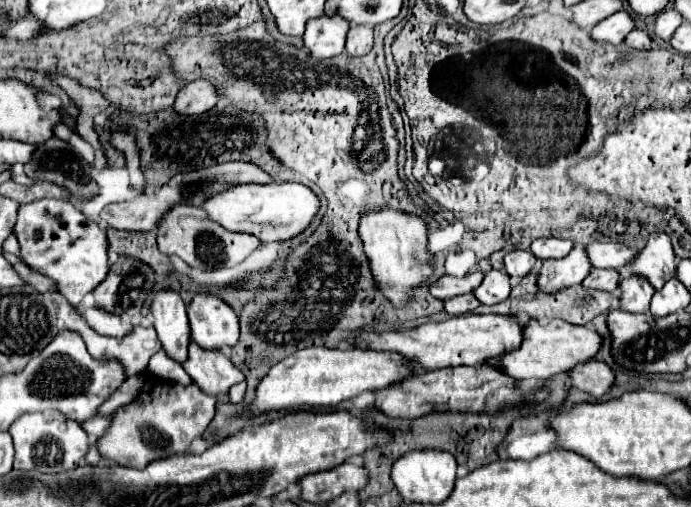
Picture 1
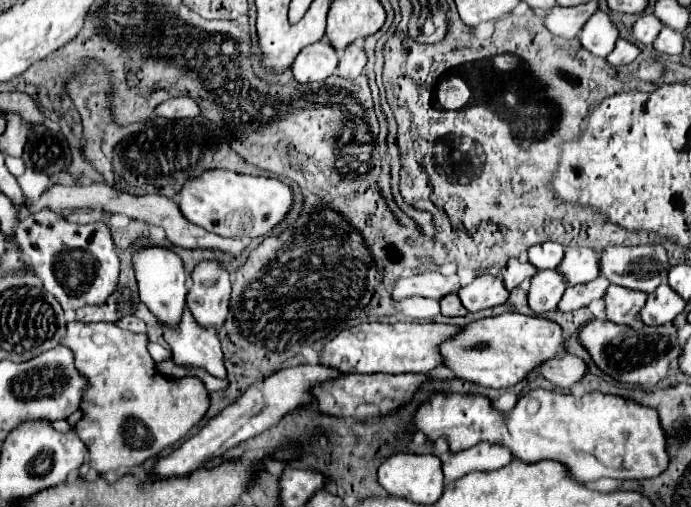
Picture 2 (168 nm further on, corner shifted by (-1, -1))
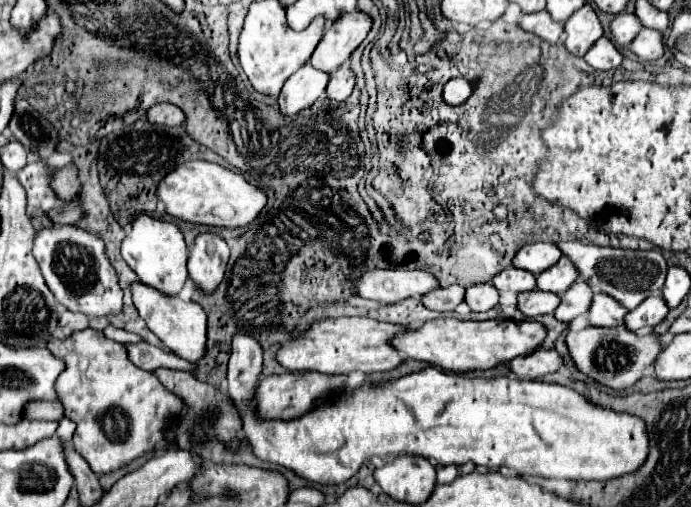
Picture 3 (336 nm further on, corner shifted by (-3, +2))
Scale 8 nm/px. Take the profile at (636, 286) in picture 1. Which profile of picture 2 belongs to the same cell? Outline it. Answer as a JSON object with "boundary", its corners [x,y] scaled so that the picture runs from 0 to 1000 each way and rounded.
{"boundary":[[[883,562],[874,582],[877,629],[909,645],[926,641],[923,613],[926,606],[932,606],[932,590],[935,582],[926,582],[926,574],[903,574],[903,566]]]}

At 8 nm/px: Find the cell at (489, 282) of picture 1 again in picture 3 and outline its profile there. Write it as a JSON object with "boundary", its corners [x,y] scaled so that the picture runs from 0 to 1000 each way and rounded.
{"boundary":[[[709,556],[686,560],[674,568],[674,600],[686,615],[703,615],[721,600],[721,572]]]}

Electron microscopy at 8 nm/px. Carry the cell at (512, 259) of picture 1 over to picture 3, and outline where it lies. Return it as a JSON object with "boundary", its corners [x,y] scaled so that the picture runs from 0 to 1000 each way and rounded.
{"boundary":[[[735,525],[732,533],[721,536],[712,552],[712,560],[729,576],[729,572],[741,572],[741,576],[761,576],[761,572],[773,572],[776,560],[773,560],[776,544],[770,536],[761,536],[755,529],[744,529],[744,525]]]}

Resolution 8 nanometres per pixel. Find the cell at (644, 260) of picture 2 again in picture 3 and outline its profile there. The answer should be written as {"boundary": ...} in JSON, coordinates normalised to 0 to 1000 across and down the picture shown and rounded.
{"boundary":[[[810,477],[808,489],[834,521],[834,529],[839,533],[839,552],[848,552],[860,572],[883,580],[909,611],[920,607],[935,584],[955,580],[967,536],[967,521],[952,493],[900,493],[842,477]]]}

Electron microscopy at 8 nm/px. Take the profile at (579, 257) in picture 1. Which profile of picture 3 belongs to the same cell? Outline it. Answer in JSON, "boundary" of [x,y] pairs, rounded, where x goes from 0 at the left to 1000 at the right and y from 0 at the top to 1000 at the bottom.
{"boundary":[[[753,576],[750,580],[750,607],[758,615],[761,627],[776,627],[781,619],[802,619],[802,607],[808,607],[810,584],[802,576]]]}

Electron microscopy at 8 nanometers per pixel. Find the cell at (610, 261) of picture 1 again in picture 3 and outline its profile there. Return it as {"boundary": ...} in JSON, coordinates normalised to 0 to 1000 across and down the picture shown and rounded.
{"boundary":[[[813,505],[799,529],[787,533],[776,548],[776,568],[816,580],[834,552],[836,552],[836,529],[831,529],[831,521],[825,521],[825,513]]]}

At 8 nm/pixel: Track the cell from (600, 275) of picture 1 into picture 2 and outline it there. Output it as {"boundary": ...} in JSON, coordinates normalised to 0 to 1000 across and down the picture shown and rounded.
{"boundary":[[[863,546],[854,558],[842,558],[842,562],[828,562],[816,574],[813,594],[808,598],[808,609],[822,617],[839,606],[851,606],[860,590],[868,590],[874,582],[874,574],[880,570],[880,550],[874,546]]]}

